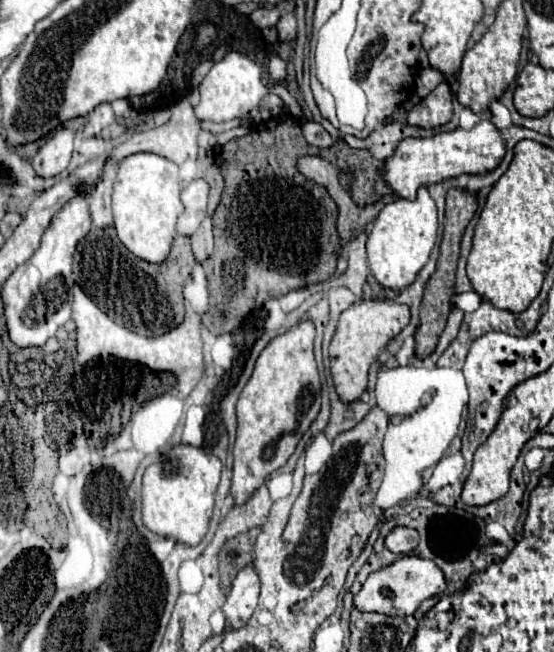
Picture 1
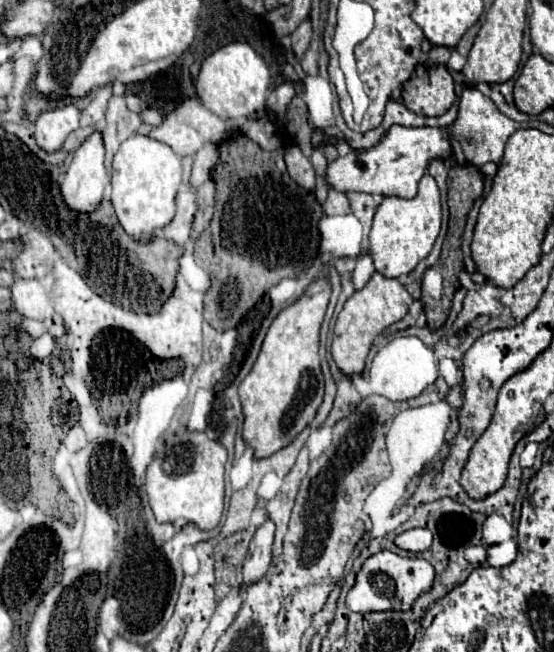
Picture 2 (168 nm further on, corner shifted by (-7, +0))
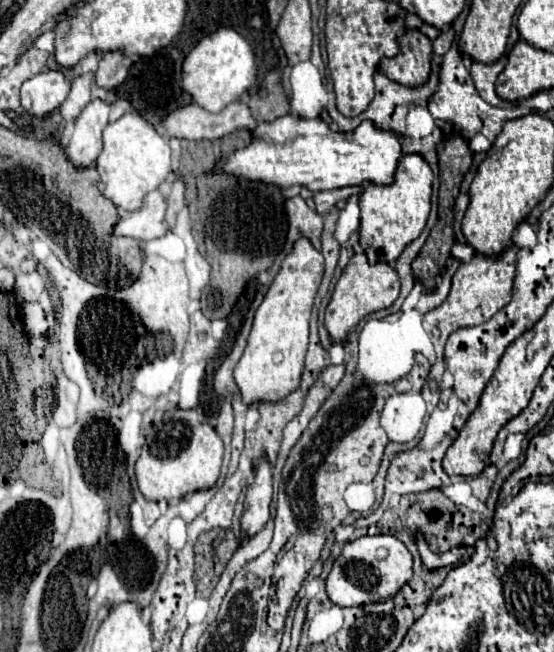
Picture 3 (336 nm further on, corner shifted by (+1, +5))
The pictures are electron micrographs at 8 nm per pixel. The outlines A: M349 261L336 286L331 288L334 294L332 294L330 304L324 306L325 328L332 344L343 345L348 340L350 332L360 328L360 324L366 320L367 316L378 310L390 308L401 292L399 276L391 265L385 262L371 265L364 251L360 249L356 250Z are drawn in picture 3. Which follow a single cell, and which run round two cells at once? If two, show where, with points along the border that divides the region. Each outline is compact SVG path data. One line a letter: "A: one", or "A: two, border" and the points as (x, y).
A: one

